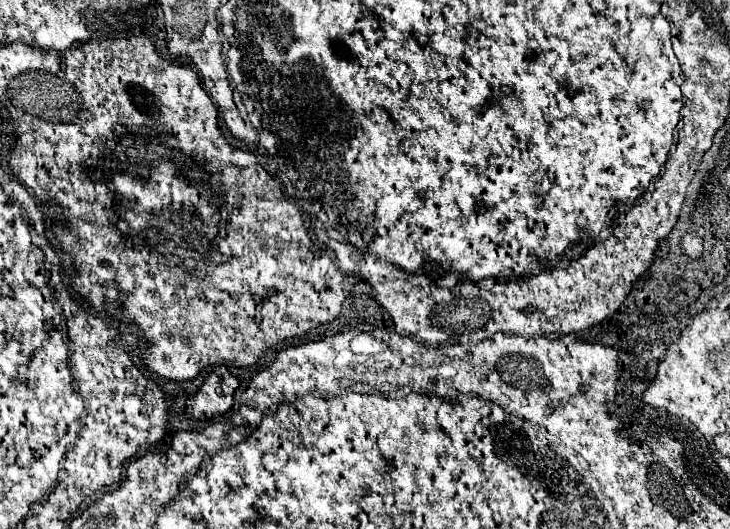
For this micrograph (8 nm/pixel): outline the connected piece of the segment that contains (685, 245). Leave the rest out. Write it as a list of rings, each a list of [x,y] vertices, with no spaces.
[[[687,233],[683,239],[681,239],[681,249],[685,255],[689,255],[691,259],[699,259],[701,253],[703,253],[703,239],[697,237],[695,233]]]

